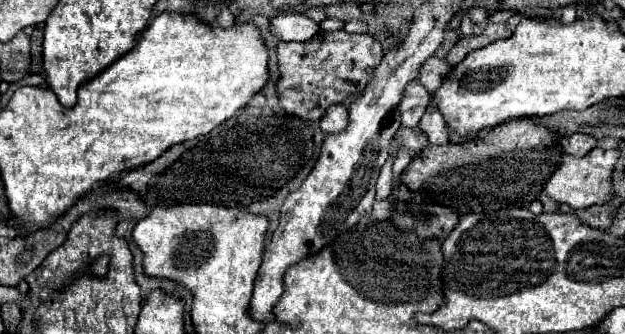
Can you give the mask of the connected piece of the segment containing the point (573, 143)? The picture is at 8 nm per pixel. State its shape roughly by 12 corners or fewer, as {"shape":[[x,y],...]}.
{"shape":[[587,134],[561,138],[567,154],[585,156],[597,140]]}

